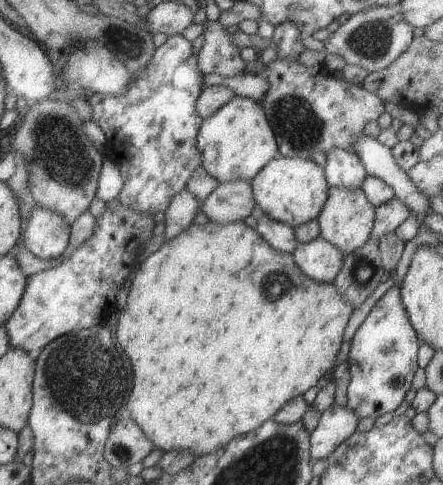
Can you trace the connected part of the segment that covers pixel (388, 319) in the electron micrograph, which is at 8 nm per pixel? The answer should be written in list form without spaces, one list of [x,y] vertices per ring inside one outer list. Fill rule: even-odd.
[[[400,285],[392,287],[372,307],[372,311],[368,313],[368,317],[364,319],[364,323],[360,325],[351,340],[351,351],[347,359],[350,369],[347,407],[359,420],[365,417],[376,420],[400,407],[405,400],[406,393],[411,389],[412,380],[419,368],[418,349],[421,344],[422,341],[419,339],[414,327],[412,327],[404,308],[402,297],[400,296]]]

